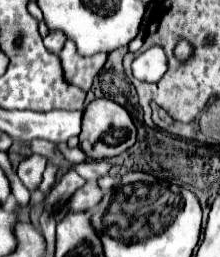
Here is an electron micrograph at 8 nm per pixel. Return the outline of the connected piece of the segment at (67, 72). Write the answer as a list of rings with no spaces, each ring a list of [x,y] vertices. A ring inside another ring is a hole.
[[[68,41],[64,45],[64,49],[60,51],[60,63],[62,63],[62,71],[64,71],[64,79],[76,87],[80,87],[82,91],[88,91],[94,77],[100,73],[100,69],[104,67],[104,61],[108,55],[94,55],[94,57],[80,57],[76,53],[76,47],[72,41]]]

